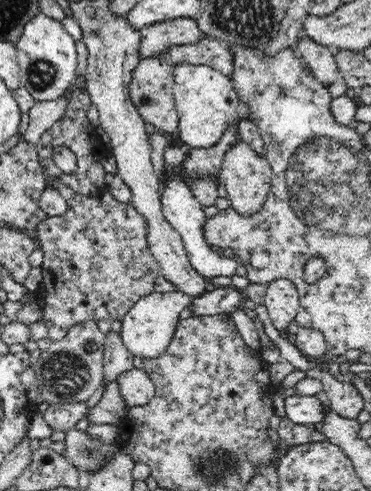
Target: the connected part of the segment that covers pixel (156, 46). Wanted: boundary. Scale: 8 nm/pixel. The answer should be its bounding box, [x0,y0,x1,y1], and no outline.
[138,17,205,60]

